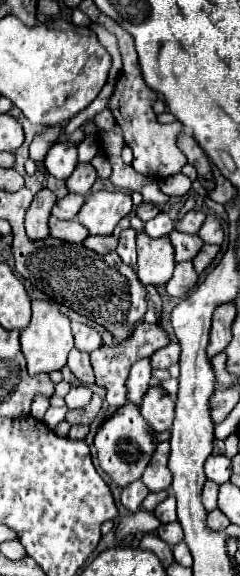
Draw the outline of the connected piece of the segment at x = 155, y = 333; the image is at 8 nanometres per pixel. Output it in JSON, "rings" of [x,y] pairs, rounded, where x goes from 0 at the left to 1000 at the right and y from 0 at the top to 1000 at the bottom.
{"rings":[[[588,559],[571,563],[571,573],[554,576],[554,583],[529,590],[529,597],[496,597],[496,601],[421,601],[404,604],[404,611],[379,615],[379,632],[396,642],[396,667],[446,677],[446,698],[463,705],[513,705],[529,701],[529,656],[538,656],[538,642],[546,635],[604,622],[629,618],[646,608],[679,604],[688,597],[704,597],[704,580],[671,563],[613,563]]]}

